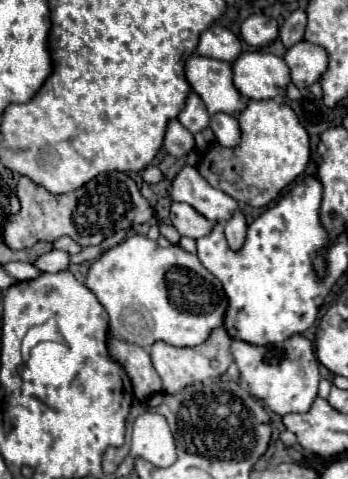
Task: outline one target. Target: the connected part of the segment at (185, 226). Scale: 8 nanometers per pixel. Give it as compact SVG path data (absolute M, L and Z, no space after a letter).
M172 203L170 217L172 217L172 225L176 227L176 231L180 235L186 235L186 237L192 237L192 239L210 235L212 229L214 229L214 225L216 225L214 221L202 217L188 203Z

